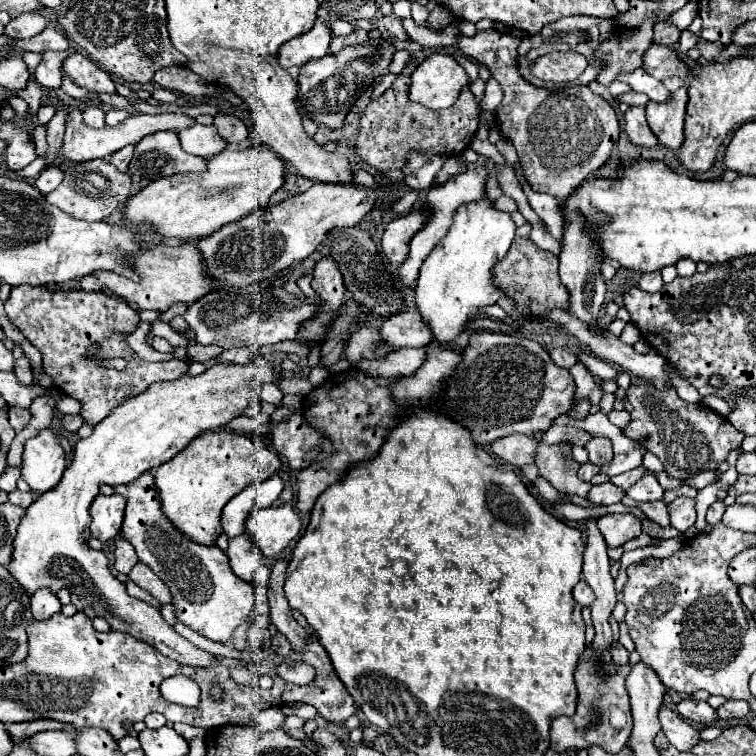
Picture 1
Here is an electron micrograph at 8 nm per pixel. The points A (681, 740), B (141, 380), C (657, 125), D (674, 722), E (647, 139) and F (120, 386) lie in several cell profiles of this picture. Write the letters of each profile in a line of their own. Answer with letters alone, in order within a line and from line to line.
A D
B F
C
E

